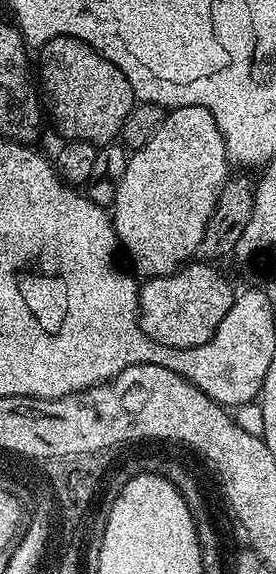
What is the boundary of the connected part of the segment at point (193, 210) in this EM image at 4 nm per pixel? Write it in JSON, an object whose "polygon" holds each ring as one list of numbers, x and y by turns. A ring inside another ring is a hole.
{"polygon":[[185,106,184,108,172,108,166,113,164,121,161,122,160,129,153,138,146,142,139,149,132,151,127,157,127,165,125,166,125,174,119,180,117,186,117,198,113,205,113,219,115,221,115,234,118,243,125,251,131,255,131,260,135,263,134,271,136,273,144,272,144,277,167,276,171,272,177,272,184,264,188,263,194,257,195,251,202,235,205,234,206,227,209,226,209,220,214,212,214,208,218,204,218,198,223,190,223,185,229,179,229,161,227,158,227,144,223,141,221,130,217,130,217,122,213,122,213,114,209,114,209,110,205,110,201,106]]}

